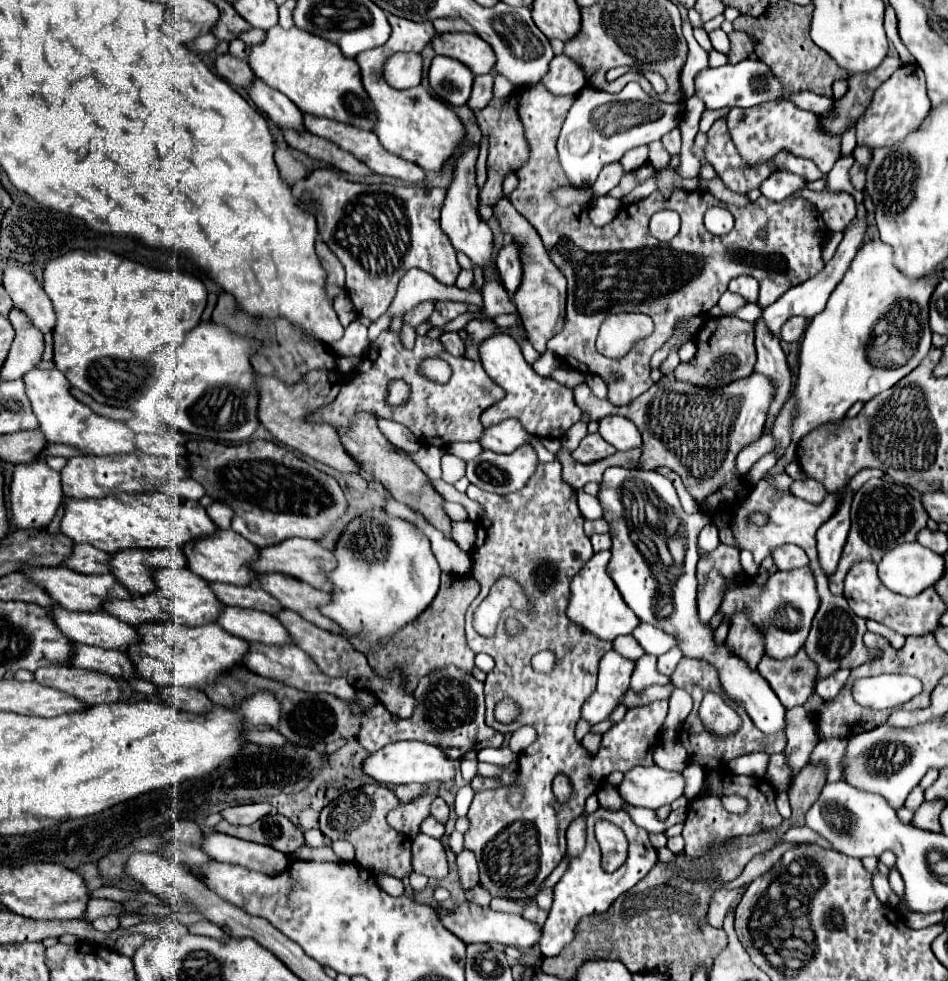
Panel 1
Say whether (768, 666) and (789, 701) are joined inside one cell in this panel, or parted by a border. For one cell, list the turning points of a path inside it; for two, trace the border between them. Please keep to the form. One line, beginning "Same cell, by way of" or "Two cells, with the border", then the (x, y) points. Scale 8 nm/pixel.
Same cell, by way of (778, 684)

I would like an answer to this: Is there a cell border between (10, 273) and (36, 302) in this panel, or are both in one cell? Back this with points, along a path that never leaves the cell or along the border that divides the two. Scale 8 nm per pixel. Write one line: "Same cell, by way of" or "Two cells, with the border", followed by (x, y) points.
Same cell, by way of (29, 282)

